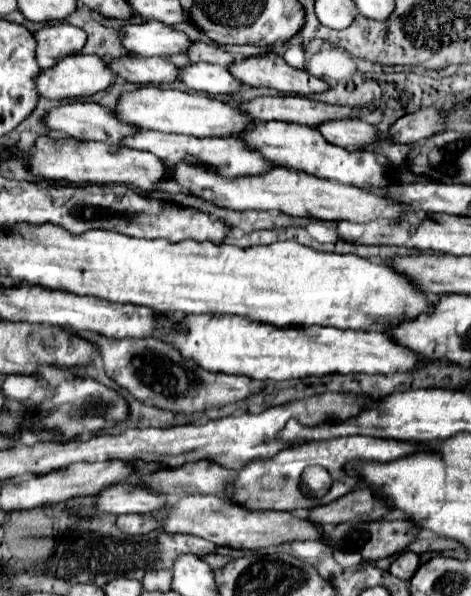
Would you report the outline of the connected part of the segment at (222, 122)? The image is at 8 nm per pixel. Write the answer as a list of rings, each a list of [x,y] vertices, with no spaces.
[[[142,86],[132,92],[122,92],[112,110],[114,110],[114,116],[120,118],[120,122],[132,124],[136,128],[188,134],[196,138],[234,136],[242,132],[248,126],[248,122],[252,122],[250,116],[242,114],[238,108],[226,102],[220,102],[202,94],[188,94],[182,90],[162,90],[158,86]]]

